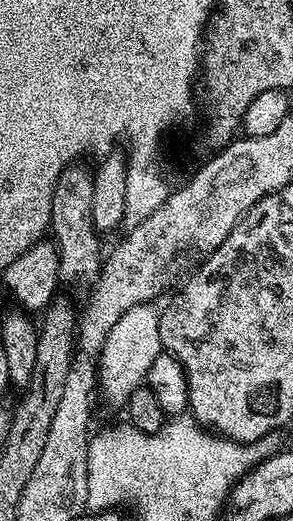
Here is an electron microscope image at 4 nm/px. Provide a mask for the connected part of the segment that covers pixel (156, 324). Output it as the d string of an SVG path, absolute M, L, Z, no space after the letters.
M137 305L125 311L114 325L110 336L110 351L98 359L98 391L114 406L123 408L131 395L142 387L150 373L150 365L162 354L160 341L160 317L152 305Z

